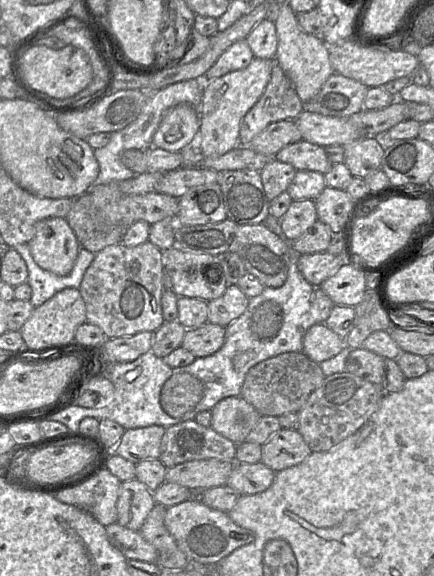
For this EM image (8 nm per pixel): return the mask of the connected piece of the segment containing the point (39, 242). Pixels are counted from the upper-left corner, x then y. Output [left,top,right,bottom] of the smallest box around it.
[28,217,81,276]

